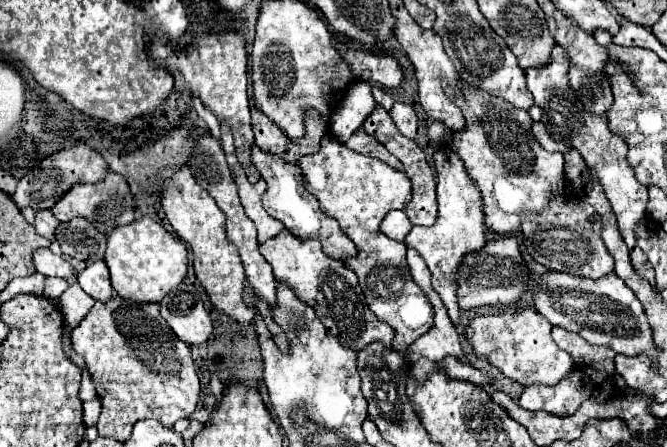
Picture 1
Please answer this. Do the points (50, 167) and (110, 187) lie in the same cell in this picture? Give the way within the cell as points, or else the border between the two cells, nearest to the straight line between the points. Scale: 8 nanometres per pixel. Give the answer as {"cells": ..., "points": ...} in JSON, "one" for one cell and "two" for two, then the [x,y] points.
{"cells":"two","points":[[51,209],[61,198],[65,197],[65,194],[69,193],[69,190],[74,189],[76,185],[96,184],[104,180],[110,171]]}

